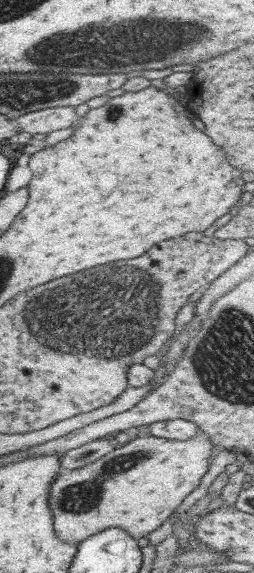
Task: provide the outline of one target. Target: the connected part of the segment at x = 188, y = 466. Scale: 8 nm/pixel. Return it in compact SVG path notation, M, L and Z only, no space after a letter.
M201 430L185 441L147 435L143 438L136 437L124 445L115 446L113 450L99 457L95 463L88 463L71 470L59 467L49 487L49 499L47 499L49 511L53 515L53 533L59 537L59 541L73 541L73 544L77 545L109 527L123 529L126 535L135 541L146 537L150 531L157 529L185 496L199 485L209 465L207 459L211 456L212 444L208 435Z

